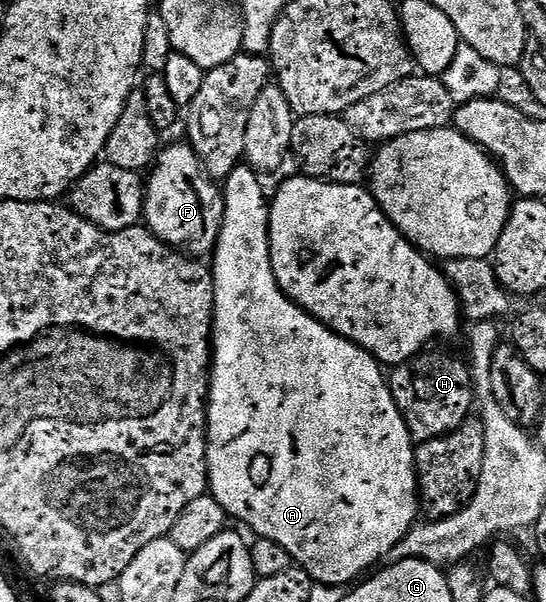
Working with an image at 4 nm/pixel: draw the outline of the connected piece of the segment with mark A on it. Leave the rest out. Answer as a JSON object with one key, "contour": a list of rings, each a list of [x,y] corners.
{"contour":[[[243,163],[236,166],[226,176],[221,186],[224,199],[224,219],[220,227],[218,244],[214,246],[212,254],[214,331],[212,334],[210,396],[206,406],[208,493],[209,496],[216,499],[216,503],[220,503],[220,507],[224,507],[227,515],[233,520],[235,517],[236,520],[243,521],[254,532],[254,535],[272,540],[273,543],[284,547],[291,562],[297,568],[303,569],[319,586],[349,586],[357,582],[367,571],[373,570],[379,564],[377,561],[381,557],[387,558],[396,543],[419,520],[418,476],[414,470],[416,442],[411,437],[392,399],[387,374],[378,358],[373,357],[348,338],[333,333],[327,325],[321,325],[315,317],[311,317],[295,301],[290,300],[279,287],[270,258],[270,201],[268,200],[268,189],[266,193],[262,181],[263,178],[259,174]]]}

